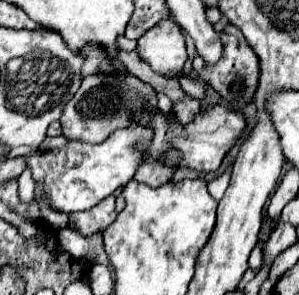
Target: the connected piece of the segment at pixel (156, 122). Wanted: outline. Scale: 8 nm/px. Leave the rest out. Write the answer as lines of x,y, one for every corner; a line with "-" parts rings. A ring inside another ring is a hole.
215,106
209,108
205,112
199,112
197,118
189,124
189,126
181,126
179,122
169,122
161,112
153,114
153,118
143,118
141,124
151,126
155,130
155,138
153,144
147,148
147,156
159,160
159,154
163,154
169,144
175,146
181,152
181,166
189,166
193,170
217,170
223,156
227,154
227,150
235,144
235,140
239,138
241,130
245,128
245,118
241,114
235,114
231,110
227,110
225,106

